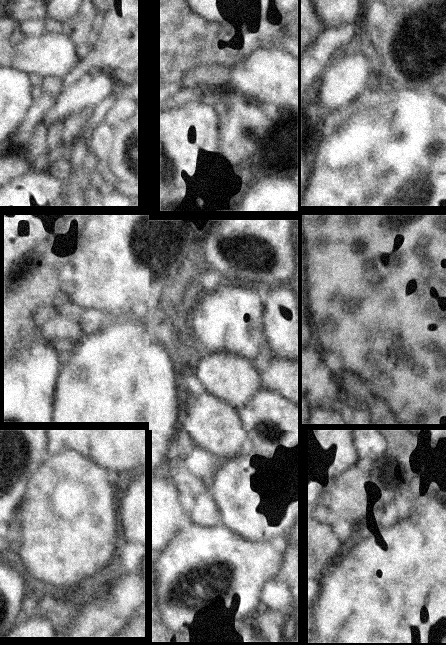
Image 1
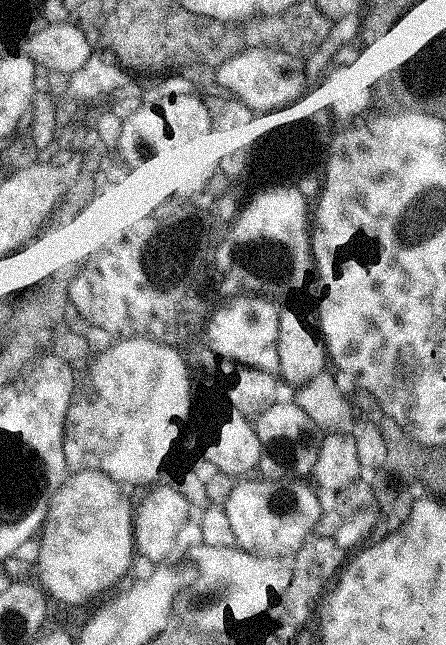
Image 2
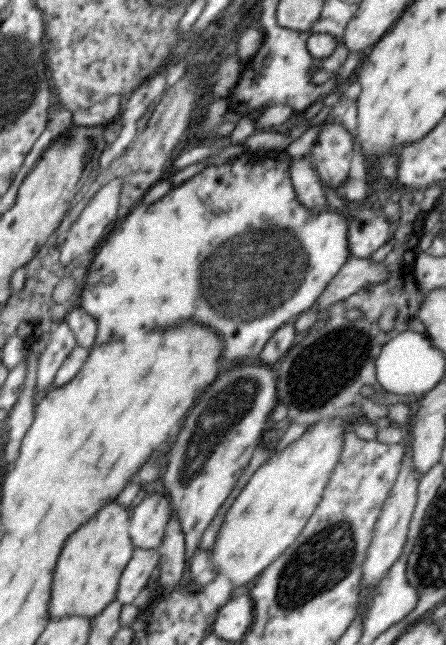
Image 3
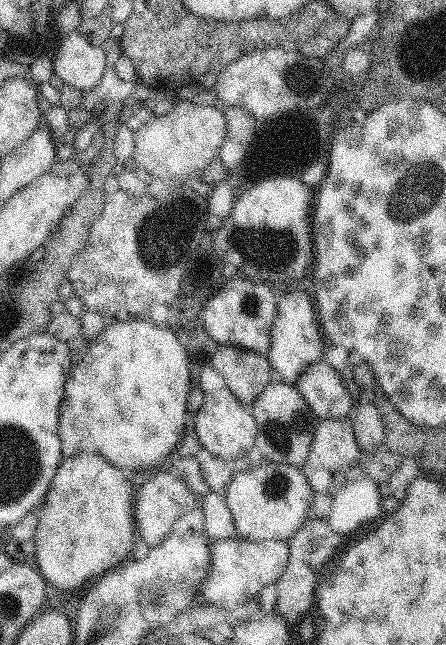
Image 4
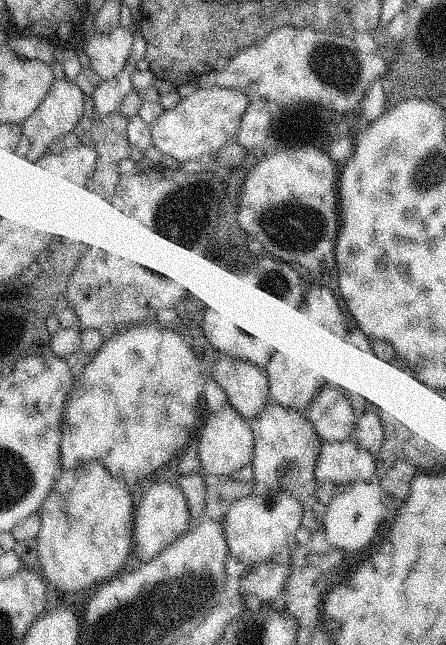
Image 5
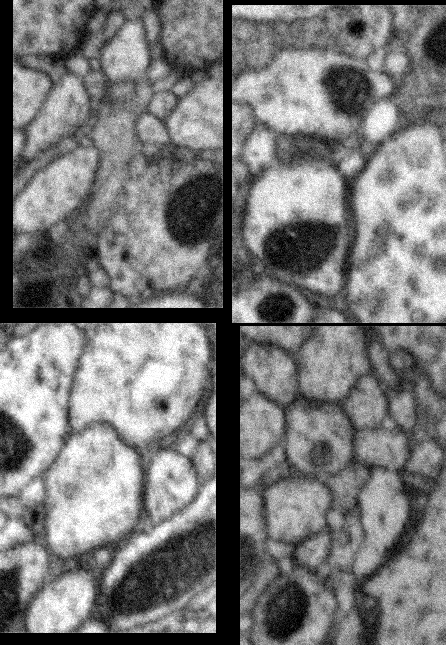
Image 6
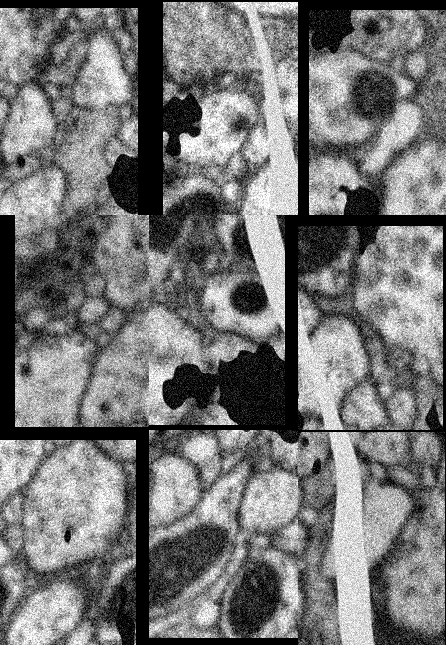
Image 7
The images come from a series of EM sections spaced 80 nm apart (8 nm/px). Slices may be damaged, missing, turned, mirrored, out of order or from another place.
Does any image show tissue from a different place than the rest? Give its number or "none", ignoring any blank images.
3

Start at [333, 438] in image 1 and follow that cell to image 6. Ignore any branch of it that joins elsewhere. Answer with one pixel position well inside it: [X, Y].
[380, 447]

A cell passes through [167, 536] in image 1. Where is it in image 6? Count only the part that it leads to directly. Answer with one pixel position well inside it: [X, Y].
[171, 483]

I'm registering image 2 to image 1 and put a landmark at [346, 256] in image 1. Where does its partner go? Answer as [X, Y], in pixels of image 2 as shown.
[352, 279]

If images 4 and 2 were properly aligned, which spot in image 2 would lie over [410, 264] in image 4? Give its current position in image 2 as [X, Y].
[421, 282]

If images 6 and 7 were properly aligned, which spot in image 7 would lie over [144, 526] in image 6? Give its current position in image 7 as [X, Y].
[122, 550]

